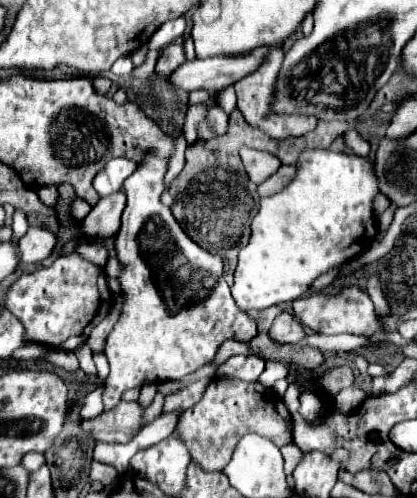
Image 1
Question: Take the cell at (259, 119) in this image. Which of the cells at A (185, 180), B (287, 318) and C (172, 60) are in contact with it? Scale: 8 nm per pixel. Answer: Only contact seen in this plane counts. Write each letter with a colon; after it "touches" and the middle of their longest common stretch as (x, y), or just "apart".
A: touches (252, 125)
B: apart
C: apart

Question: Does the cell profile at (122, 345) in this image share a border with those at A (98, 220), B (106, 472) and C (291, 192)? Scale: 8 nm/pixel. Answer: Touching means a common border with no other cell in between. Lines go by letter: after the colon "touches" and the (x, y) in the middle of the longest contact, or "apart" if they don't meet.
A: touches (122, 212)
B: apart
C: touches (235, 301)

